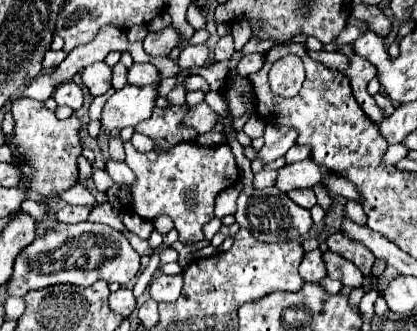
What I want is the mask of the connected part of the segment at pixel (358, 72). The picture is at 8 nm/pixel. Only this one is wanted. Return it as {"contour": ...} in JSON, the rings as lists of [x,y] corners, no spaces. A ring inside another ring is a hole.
{"contour":[[[352,46],[338,48],[338,52],[352,58],[352,64],[344,70],[344,76],[350,78],[350,86],[352,86],[352,94],[354,94],[356,102],[360,104],[360,108],[366,112],[366,116],[372,122],[376,122],[376,124],[382,122],[382,118],[384,118],[382,110],[378,108],[378,104],[374,102],[374,98],[366,90],[368,82],[374,78],[374,66],[370,66],[370,62],[366,62],[362,56],[358,56]]]}

